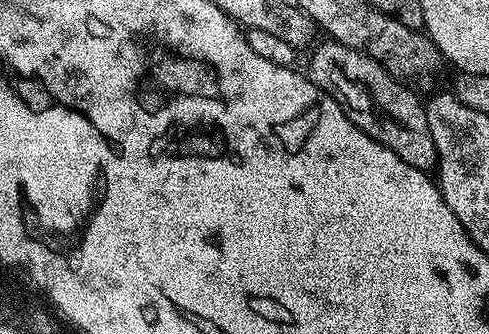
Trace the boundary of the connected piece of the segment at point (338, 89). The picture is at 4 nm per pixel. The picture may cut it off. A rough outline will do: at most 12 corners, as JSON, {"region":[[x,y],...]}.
{"region":[[334,40],[310,51],[361,132],[405,164],[439,157],[424,99],[368,54]]}

